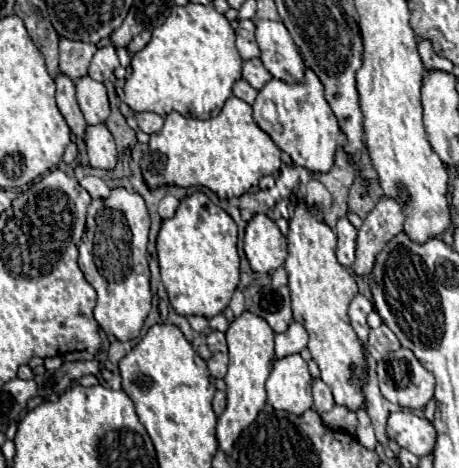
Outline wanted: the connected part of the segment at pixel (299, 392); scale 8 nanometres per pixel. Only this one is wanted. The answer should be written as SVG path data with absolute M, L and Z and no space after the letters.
M286 355L284 359L276 359L266 381L268 403L274 409L284 409L296 415L302 415L312 407L312 391L310 391L310 371L306 361L296 355Z

